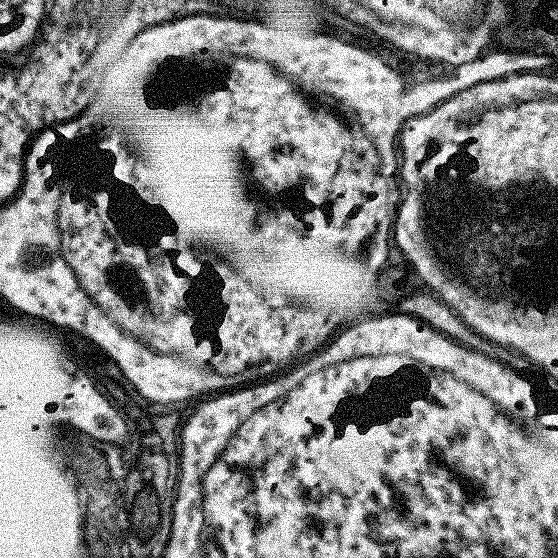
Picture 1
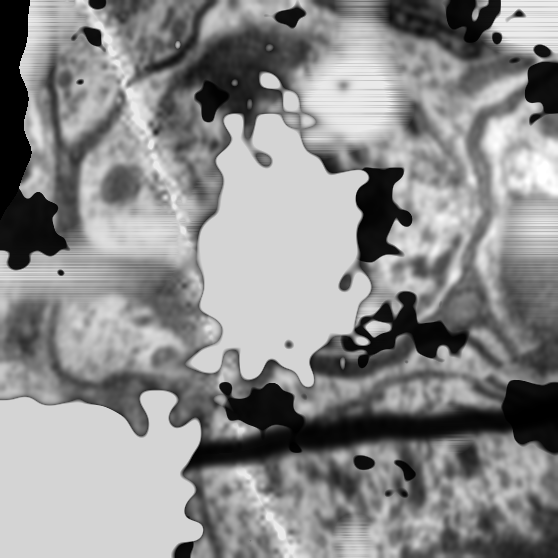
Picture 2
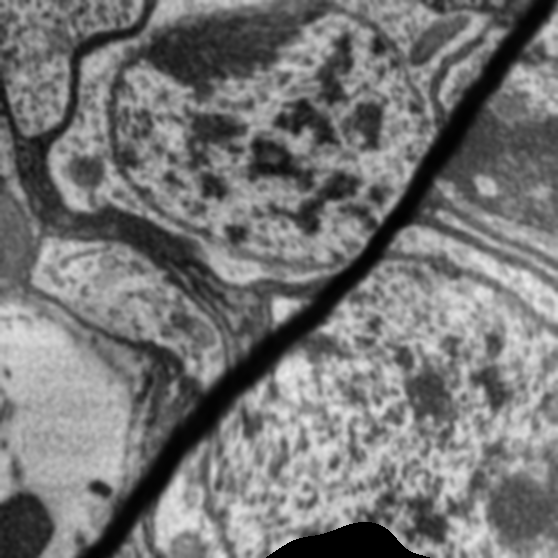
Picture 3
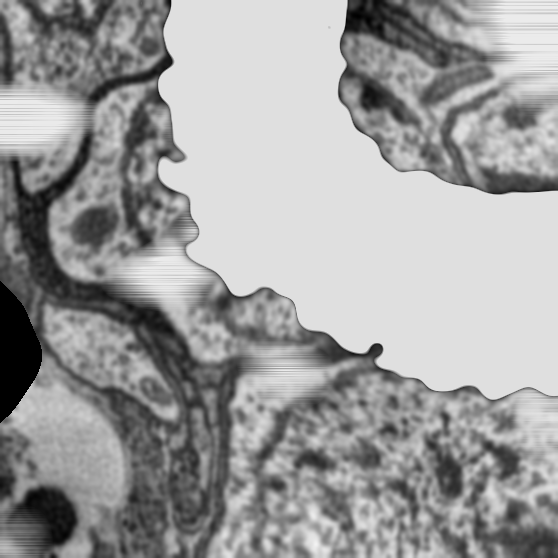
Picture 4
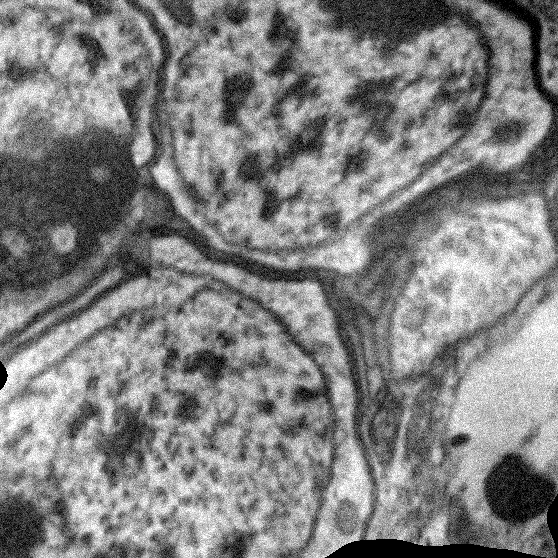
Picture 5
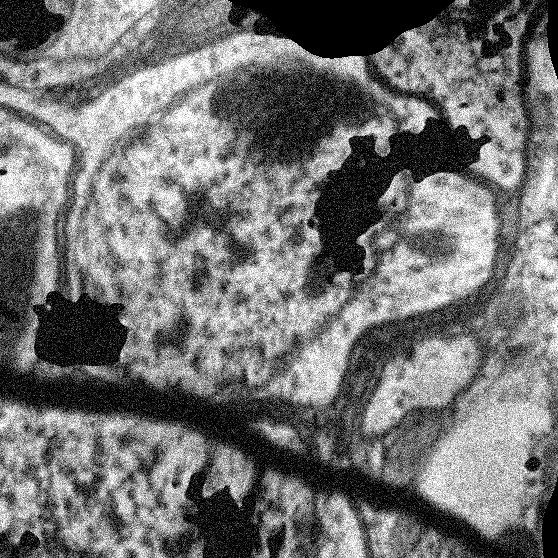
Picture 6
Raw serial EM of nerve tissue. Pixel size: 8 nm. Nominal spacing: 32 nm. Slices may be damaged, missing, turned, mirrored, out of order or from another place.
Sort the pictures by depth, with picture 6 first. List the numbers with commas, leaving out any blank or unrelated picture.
6, 1, 2, 4, 3, 5

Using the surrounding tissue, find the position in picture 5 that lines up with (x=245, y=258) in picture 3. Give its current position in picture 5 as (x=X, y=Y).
(x=330, y=246)

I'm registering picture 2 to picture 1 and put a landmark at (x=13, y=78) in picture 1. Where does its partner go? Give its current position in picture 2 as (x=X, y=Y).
(x=119, y=22)

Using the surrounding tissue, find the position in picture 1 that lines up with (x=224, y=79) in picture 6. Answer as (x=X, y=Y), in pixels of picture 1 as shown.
(x=213, y=53)

